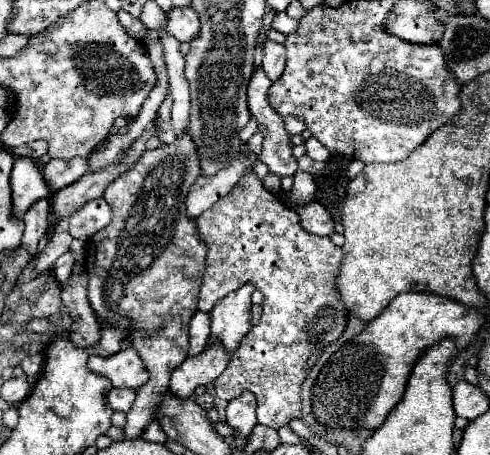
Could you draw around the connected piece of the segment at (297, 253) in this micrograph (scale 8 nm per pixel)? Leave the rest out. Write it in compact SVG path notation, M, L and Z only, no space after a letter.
M255 170L235 184L235 190L221 198L211 210L197 218L199 238L207 244L207 262L203 272L203 282L199 290L197 309L209 313L215 304L227 294L251 282L263 294L263 312L259 322L247 332L243 342L237 346L227 370L215 380L215 394L223 400L237 398L243 390L251 390L257 396L257 420L269 428L279 430L291 418L301 416L299 390L307 378L309 368L321 356L325 346L341 336L347 324L347 310L335 296L335 274L339 272L341 248L331 242L329 236L315 236L301 228L295 210L279 202L271 194Z

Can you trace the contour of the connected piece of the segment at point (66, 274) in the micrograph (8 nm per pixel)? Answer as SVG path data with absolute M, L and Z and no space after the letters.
M65 252L57 262L55 262L55 268L53 268L53 276L55 280L65 286L67 284L67 278L71 278L71 270L73 270L73 256L71 252Z

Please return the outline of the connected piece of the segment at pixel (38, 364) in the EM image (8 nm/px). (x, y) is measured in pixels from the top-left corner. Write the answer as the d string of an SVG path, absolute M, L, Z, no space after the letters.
M29 356L21 362L21 368L27 372L27 376L39 376L43 368L43 356Z

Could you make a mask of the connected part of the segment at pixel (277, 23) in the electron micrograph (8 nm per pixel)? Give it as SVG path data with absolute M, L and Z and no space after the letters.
M279 12L279 14L275 14L271 28L279 30L279 32L283 32L283 34L291 34L291 32L297 28L297 20L289 18L285 12Z

